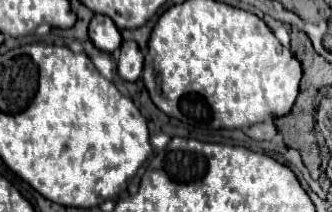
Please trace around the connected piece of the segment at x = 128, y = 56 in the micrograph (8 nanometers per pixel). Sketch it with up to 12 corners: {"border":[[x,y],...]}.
{"border":[[134,40],[122,42],[118,74],[136,82],[144,68],[144,54]]}

